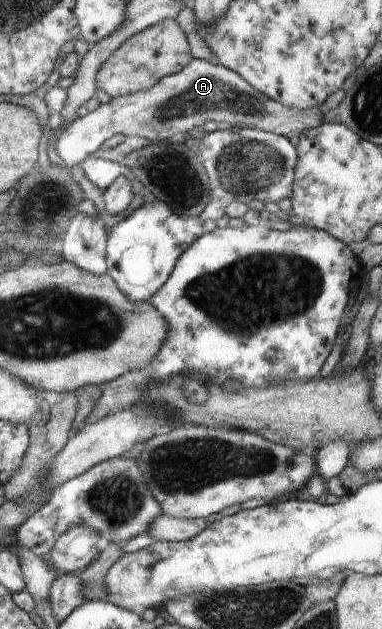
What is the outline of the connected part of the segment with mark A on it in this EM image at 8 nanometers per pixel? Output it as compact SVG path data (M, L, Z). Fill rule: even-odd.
M193 59L189 65L186 65L185 69L163 77L151 89L123 97L111 97L109 102L101 103L92 112L83 111L79 118L66 126L63 132L57 136L56 151L61 158L61 162L63 162L62 165L71 168L77 164L81 165L81 162L93 155L96 150L103 149L105 142L115 134L121 133L126 137L143 136L152 141L165 141L168 138L178 140L189 130L204 125L208 120L213 120L213 122L225 127L249 126L268 133L287 136L287 134L293 134L293 132L303 133L306 130L318 127L325 121L325 115L319 107L304 109L287 107L282 102L277 102L265 96L261 91L253 88L242 75L221 63L213 64L206 59Z

